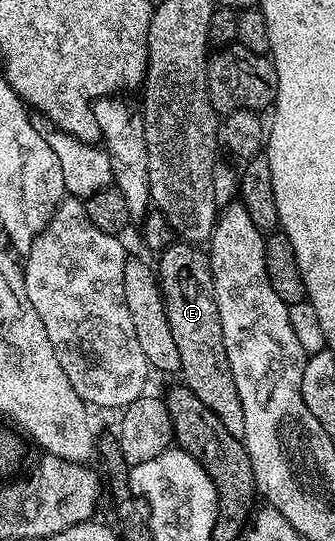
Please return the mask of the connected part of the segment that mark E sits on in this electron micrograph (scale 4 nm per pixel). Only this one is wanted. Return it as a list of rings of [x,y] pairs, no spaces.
[[[173,244],[167,246],[159,258],[160,291],[174,344],[178,344],[183,385],[188,386],[190,392],[194,392],[194,396],[218,416],[218,420],[222,420],[222,428],[226,428],[230,436],[243,439],[246,416],[242,416],[242,400],[238,400],[238,388],[222,340],[222,320],[218,316],[218,300],[214,296],[214,276],[208,255],[192,244]]]

